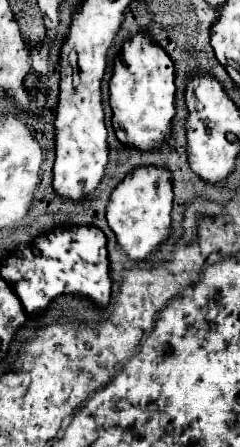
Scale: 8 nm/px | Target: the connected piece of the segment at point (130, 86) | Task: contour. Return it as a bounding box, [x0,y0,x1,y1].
[110,34,174,150]

